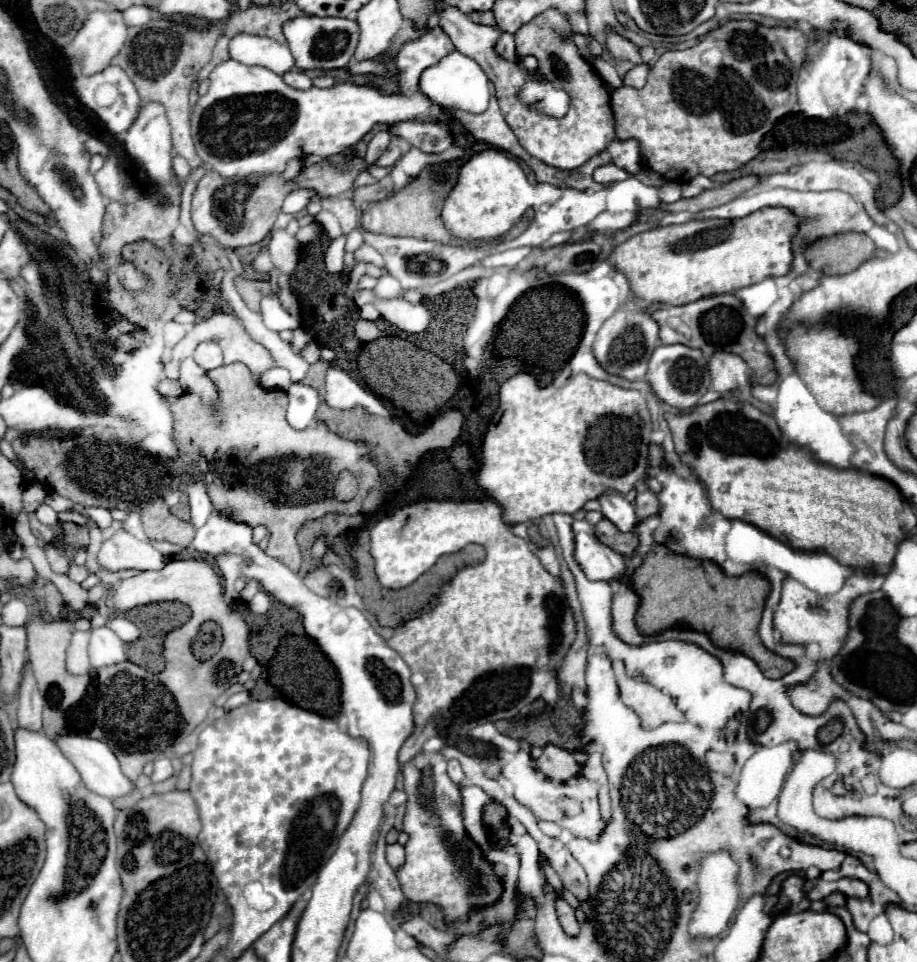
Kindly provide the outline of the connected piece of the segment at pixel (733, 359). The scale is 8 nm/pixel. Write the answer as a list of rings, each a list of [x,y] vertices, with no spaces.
[[[720,350],[720,354],[712,354],[708,360],[708,370],[716,392],[730,392],[750,384],[748,364],[738,354],[728,354],[724,350]]]

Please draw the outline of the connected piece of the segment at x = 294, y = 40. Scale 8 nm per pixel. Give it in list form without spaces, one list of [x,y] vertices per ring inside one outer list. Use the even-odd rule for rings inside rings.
[[[298,16],[282,26],[288,48],[294,56],[296,68],[306,70],[332,70],[346,68],[350,62],[356,44],[358,44],[358,24],[348,18],[316,18],[316,16]]]

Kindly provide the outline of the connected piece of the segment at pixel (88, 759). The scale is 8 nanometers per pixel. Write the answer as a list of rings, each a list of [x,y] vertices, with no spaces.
[[[66,734],[66,736],[60,736],[60,738],[56,740],[56,744],[58,744],[60,750],[64,752],[64,756],[76,766],[76,770],[80,772],[84,784],[86,784],[92,792],[96,792],[96,794],[100,794],[100,796],[106,796],[106,798],[110,798],[110,800],[116,800],[116,798],[126,796],[126,794],[132,792],[132,782],[122,774],[120,764],[118,764],[116,756],[112,754],[112,750],[108,748],[106,742],[94,740],[94,738],[86,736],[86,734]]]

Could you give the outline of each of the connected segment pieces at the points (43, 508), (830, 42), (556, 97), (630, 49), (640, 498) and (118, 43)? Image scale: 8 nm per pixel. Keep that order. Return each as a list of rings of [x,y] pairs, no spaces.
[[[40,504],[40,506],[38,506],[38,510],[36,510],[36,518],[38,518],[42,524],[54,526],[54,530],[56,530],[56,538],[60,540],[62,526],[60,526],[60,522],[58,522],[58,514],[56,514],[48,504]]]
[[[834,32],[822,40],[812,42],[808,60],[802,64],[798,78],[798,106],[804,116],[830,120],[854,110],[862,86],[870,74],[868,48],[856,42],[852,36]]]
[[[542,76],[528,80],[520,96],[526,104],[550,116],[564,116],[568,110],[568,102],[570,102],[570,96],[564,90],[556,90]]]
[[[608,30],[608,50],[610,50],[616,58],[624,58],[624,60],[630,60],[630,62],[634,62],[634,64],[642,64],[642,58],[640,58],[638,48],[636,48],[630,40],[614,34],[612,30]]]
[[[644,490],[636,496],[634,506],[636,506],[636,510],[652,510],[652,514],[656,514],[658,512],[658,498],[654,492]]]
[[[94,10],[70,44],[72,58],[82,62],[84,74],[104,70],[126,42],[128,26],[118,10]]]

